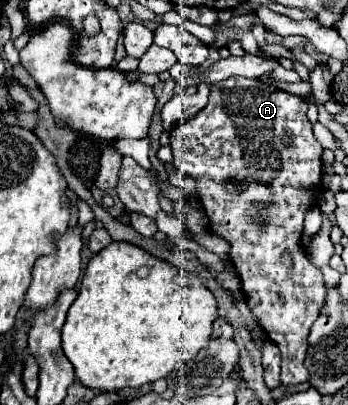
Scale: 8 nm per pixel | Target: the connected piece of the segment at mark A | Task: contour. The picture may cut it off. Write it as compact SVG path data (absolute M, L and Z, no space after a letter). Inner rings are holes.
M224 79L222 83L212 85L208 105L196 117L182 121L172 131L174 163L182 173L192 175L212 231L230 243L230 259L240 275L246 303L270 341L274 341L282 353L280 379L284 385L308 381L308 371L302 365L308 333L318 319L326 297L322 271L310 265L300 245L304 215L316 203L318 193L322 195L322 147L312 135L312 123L306 117L306 109L308 105L302 97L276 89L260 79ZM282 135L290 135L290 143L282 143ZM282 251L292 251L296 265L282 265Z

